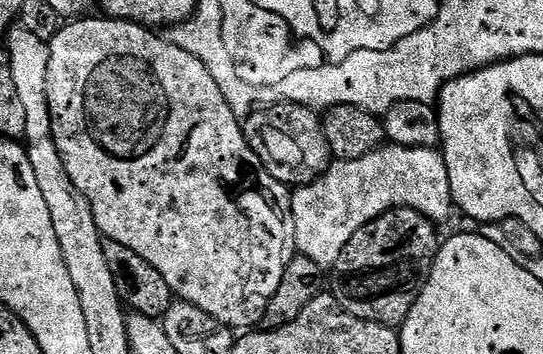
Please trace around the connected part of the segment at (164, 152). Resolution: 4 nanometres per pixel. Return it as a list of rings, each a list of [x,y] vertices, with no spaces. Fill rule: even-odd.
[[[79,17],[74,21],[64,22],[64,27],[49,39],[49,113],[53,121],[53,137],[73,185],[77,185],[77,189],[81,189],[81,193],[89,201],[100,233],[125,245],[125,249],[133,249],[133,253],[141,253],[141,257],[145,257],[145,261],[149,261],[149,265],[153,265],[153,269],[157,269],[157,273],[161,273],[165,281],[169,281],[172,296],[184,303],[197,305],[197,309],[205,309],[209,317],[217,317],[217,321],[221,321],[226,327],[258,328],[273,293],[277,293],[277,285],[281,285],[281,277],[285,277],[289,261],[297,253],[291,191],[287,184],[274,179],[269,169],[265,169],[261,157],[253,153],[243,132],[240,116],[235,114],[229,101],[225,101],[223,91],[217,81],[213,81],[209,69],[205,69],[200,59],[173,45],[170,38],[163,36],[162,39],[159,36],[162,34],[141,23],[110,17],[91,18]]]

